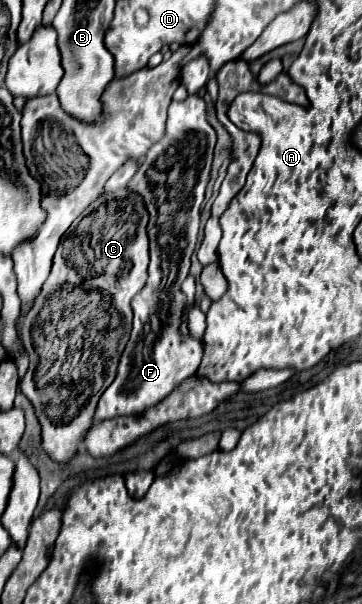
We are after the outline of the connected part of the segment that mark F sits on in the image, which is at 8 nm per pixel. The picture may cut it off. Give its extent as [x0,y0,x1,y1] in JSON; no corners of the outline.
[94,94,216,420]

